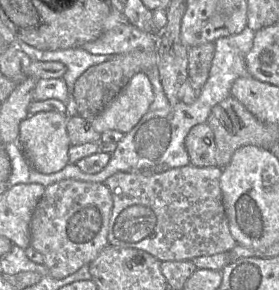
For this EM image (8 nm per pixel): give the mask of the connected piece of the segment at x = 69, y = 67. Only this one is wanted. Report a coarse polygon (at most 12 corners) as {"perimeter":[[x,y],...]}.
{"perimeter":[[20,40],[16,45],[32,61],[57,61],[66,66],[68,116],[77,115],[76,80],[111,55],[94,55],[82,47],[38,50]]}

